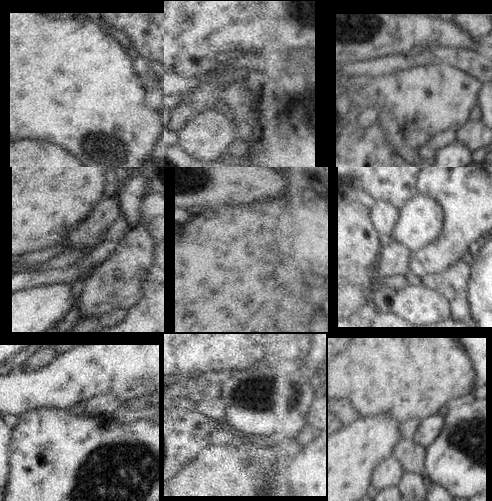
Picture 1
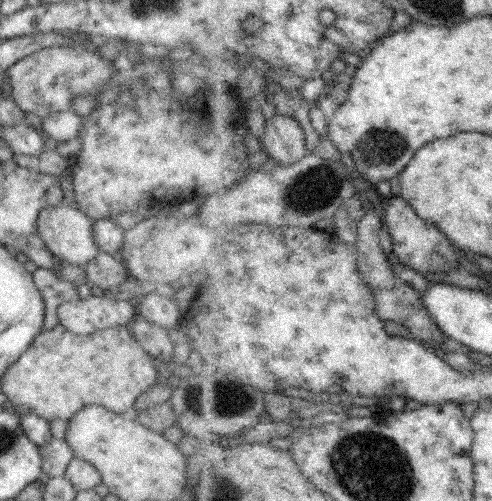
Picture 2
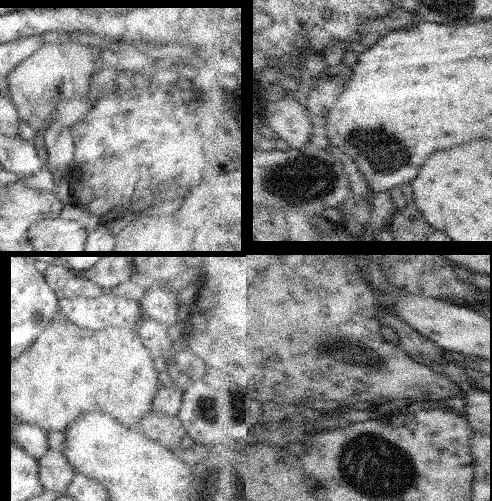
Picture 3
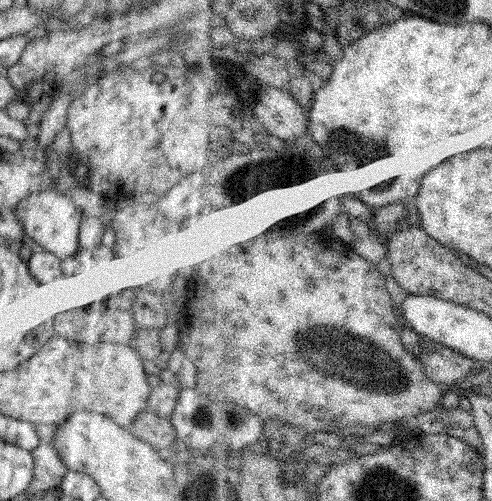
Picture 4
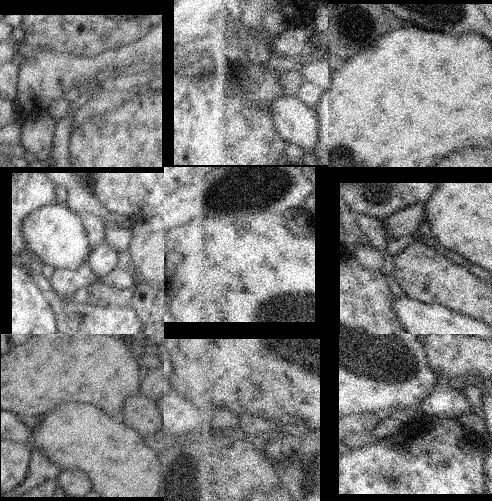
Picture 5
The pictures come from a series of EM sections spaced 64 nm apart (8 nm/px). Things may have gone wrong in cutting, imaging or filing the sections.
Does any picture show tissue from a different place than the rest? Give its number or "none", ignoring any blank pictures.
none

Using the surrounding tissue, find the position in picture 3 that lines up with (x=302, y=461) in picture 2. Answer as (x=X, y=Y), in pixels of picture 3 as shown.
(x=303, y=462)

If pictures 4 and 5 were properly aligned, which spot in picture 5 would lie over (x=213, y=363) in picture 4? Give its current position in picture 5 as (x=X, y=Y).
(x=200, y=355)

